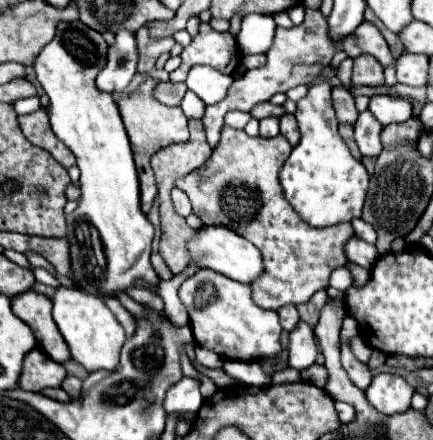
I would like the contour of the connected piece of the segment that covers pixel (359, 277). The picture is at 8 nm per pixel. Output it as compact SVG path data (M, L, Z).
M348 263L346 267L348 267L348 269L350 269L350 273L352 273L354 287L362 287L362 285L368 281L368 277L370 277L370 271L368 271L368 269L358 267L358 265L354 265L354 263Z

